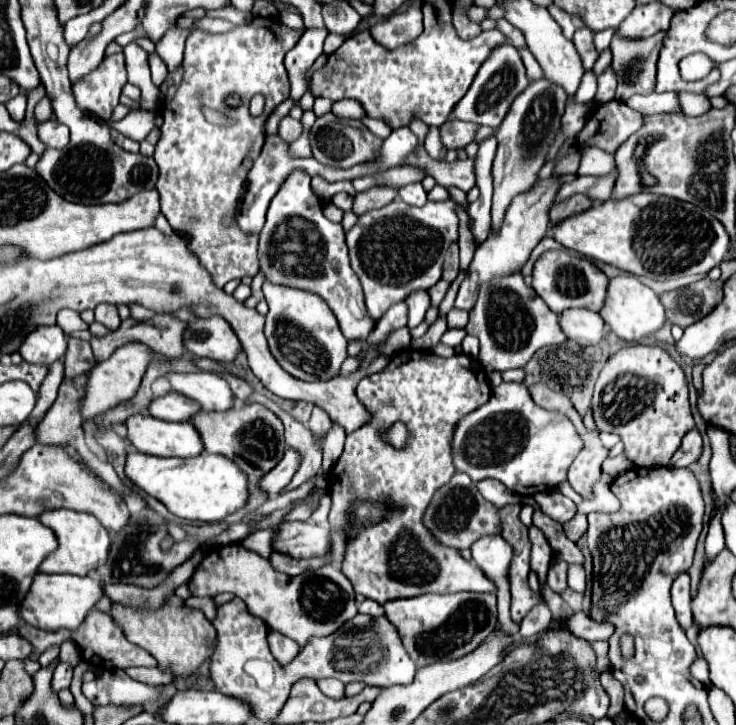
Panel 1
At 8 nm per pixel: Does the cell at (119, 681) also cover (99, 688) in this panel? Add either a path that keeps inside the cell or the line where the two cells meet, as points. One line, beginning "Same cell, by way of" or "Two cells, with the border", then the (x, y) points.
Same cell, by way of (109, 686)

